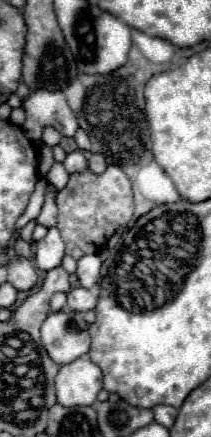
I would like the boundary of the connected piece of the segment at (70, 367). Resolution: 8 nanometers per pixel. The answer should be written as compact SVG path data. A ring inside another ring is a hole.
M75 359L67 365L61 365L59 375L55 377L57 403L63 407L87 407L97 401L97 393L101 391L101 369L89 359Z

